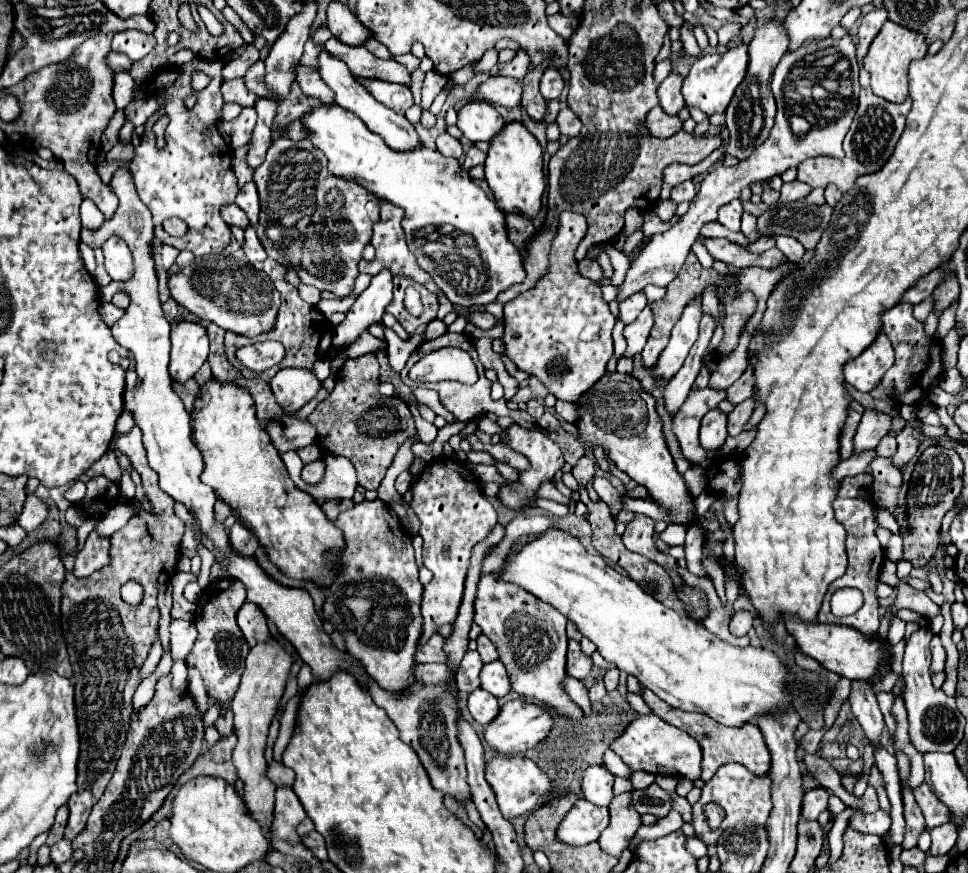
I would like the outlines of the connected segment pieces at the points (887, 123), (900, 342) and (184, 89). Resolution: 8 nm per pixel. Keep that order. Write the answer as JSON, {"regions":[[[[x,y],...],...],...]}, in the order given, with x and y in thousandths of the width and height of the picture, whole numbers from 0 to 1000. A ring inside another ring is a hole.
{"regions":[[[[892,101],[887,108],[887,124],[881,135],[881,142],[871,160],[871,172],[873,181],[863,183],[854,179],[844,179],[838,181],[830,188],[823,190],[823,206],[836,211],[838,215],[852,215],[854,211],[865,211],[869,220],[877,220],[883,211],[883,206],[892,199],[902,199],[912,192],[912,188],[918,183],[933,147],[935,147],[935,135],[941,126],[941,112],[937,112],[933,119],[920,119],[900,105],[900,101]]],[[[927,348],[925,353],[912,360],[912,380],[920,392],[927,392],[927,417],[923,417],[916,428],[912,431],[908,444],[900,449],[904,456],[927,454],[929,463],[947,463],[956,451],[960,451],[960,442],[964,435],[972,433],[974,415],[972,415],[972,399],[970,394],[956,385],[954,369],[943,367],[943,348]]],[[[201,66],[195,73],[189,73],[183,80],[170,80],[158,87],[158,92],[164,92],[164,103],[160,96],[154,99],[154,105],[160,110],[166,110],[173,115],[173,121],[160,128],[150,144],[150,153],[146,165],[139,170],[139,181],[135,186],[135,199],[142,213],[142,222],[146,231],[156,241],[158,245],[158,257],[160,257],[160,273],[166,279],[175,279],[183,286],[197,286],[201,293],[212,293],[212,291],[226,291],[237,277],[239,277],[239,263],[226,247],[226,238],[230,234],[243,231],[243,225],[247,220],[245,215],[245,204],[239,195],[239,170],[232,165],[232,160],[226,156],[224,142],[226,142],[226,131],[230,121],[228,112],[228,80],[230,71],[226,69],[208,69]],[[199,82],[210,82],[218,89],[218,94],[204,105],[204,119],[201,124],[193,126],[189,121],[189,115],[195,108],[201,108],[197,101],[197,85]],[[175,133],[175,142],[170,147],[170,160],[173,167],[164,172],[160,167],[160,156],[158,156],[158,142],[166,135]],[[183,247],[187,250],[195,263],[189,273],[179,273],[168,263],[168,252]]]]}

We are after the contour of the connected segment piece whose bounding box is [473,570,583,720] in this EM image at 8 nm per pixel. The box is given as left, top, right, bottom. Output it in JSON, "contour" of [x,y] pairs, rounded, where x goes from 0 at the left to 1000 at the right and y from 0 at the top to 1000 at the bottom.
{"contour":[[[513,655],[499,658],[495,664],[495,676],[491,685],[491,708],[489,712],[505,729],[515,747],[515,756],[522,761],[528,777],[530,790],[542,802],[565,806],[575,818],[586,820],[588,825],[600,825],[600,811],[586,797],[580,781],[584,772],[584,749],[586,749],[586,729],[584,715],[586,708],[565,690],[559,690],[549,678],[522,667]]]}

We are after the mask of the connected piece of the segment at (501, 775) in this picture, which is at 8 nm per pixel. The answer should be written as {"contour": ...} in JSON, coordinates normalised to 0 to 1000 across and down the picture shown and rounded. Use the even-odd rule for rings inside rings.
{"contour":[[[511,866],[501,875],[501,893],[509,903],[515,928],[524,939],[551,930],[553,926],[563,921],[563,916],[575,910],[575,905],[569,903],[567,891],[557,882],[557,877],[542,866]]]}

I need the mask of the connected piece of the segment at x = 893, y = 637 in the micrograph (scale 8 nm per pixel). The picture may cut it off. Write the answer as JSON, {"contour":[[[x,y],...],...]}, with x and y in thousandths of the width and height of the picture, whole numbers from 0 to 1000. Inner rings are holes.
{"contour":[[[923,706],[920,710],[923,710],[923,712],[920,712],[920,719],[918,719],[918,738],[927,738],[927,735],[931,735],[933,729],[935,729],[935,712],[929,710],[927,706]]]}

